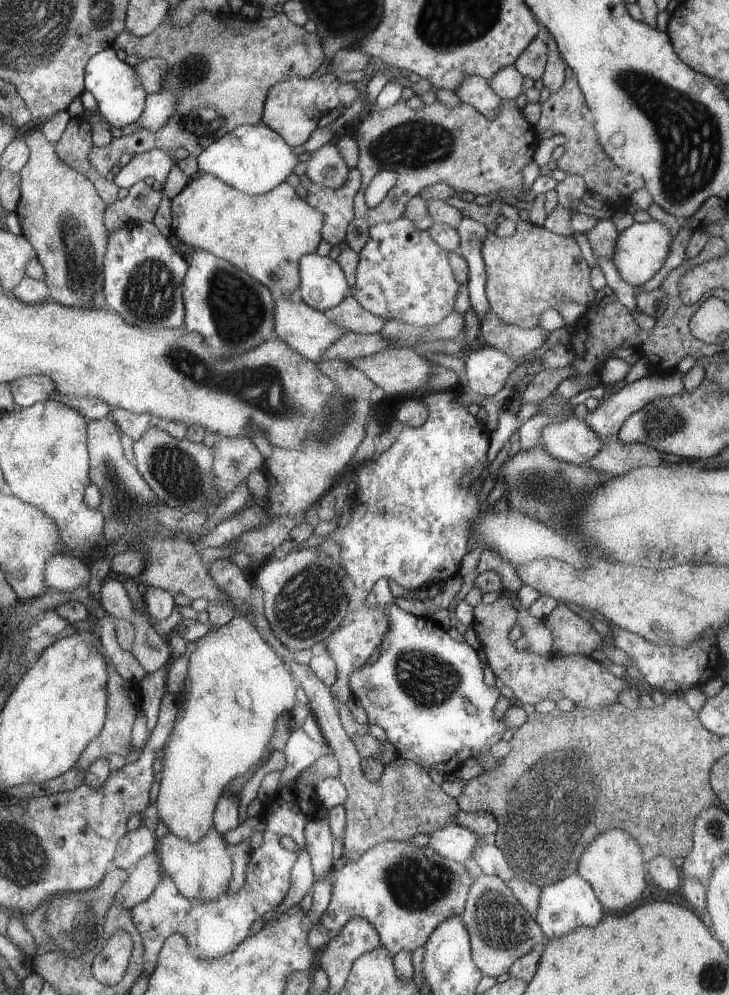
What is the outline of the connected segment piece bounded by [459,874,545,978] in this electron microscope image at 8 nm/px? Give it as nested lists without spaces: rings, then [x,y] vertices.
[[[479,876],[469,888],[465,912],[459,916],[471,938],[471,958],[483,976],[497,978],[509,972],[509,966],[531,952],[533,944],[539,944],[545,936],[541,926],[531,914],[523,910],[519,900],[513,896],[505,880],[495,876]]]

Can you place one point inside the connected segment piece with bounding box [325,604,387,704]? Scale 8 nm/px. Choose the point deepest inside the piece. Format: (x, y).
(350, 646)

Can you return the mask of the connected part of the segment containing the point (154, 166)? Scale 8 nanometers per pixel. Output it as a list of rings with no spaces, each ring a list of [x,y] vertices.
[[[149,150],[145,154],[137,154],[133,156],[123,168],[115,170],[113,176],[113,184],[117,188],[131,188],[135,182],[145,180],[149,176],[153,176],[153,180],[157,182],[165,182],[169,170],[173,168],[173,160],[169,158],[167,150]]]

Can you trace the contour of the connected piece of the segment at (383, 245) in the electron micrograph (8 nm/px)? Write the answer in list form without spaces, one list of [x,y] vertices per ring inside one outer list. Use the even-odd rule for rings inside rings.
[[[401,216],[401,218],[393,220],[393,222],[381,222],[381,224],[375,224],[375,226],[369,228],[369,240],[367,240],[365,246],[359,250],[359,264],[357,264],[357,270],[355,270],[355,284],[351,284],[351,296],[357,300],[357,304],[359,304],[363,310],[371,312],[373,316],[383,318],[385,322],[403,322],[403,324],[413,326],[413,328],[431,328],[431,326],[437,326],[439,322],[443,322],[443,320],[453,312],[453,302],[455,302],[455,294],[457,294],[457,288],[459,288],[459,286],[461,286],[461,284],[455,282],[453,272],[451,272],[451,268],[449,268],[447,250],[441,248],[441,246],[429,236],[429,232],[419,230],[413,220]]]

